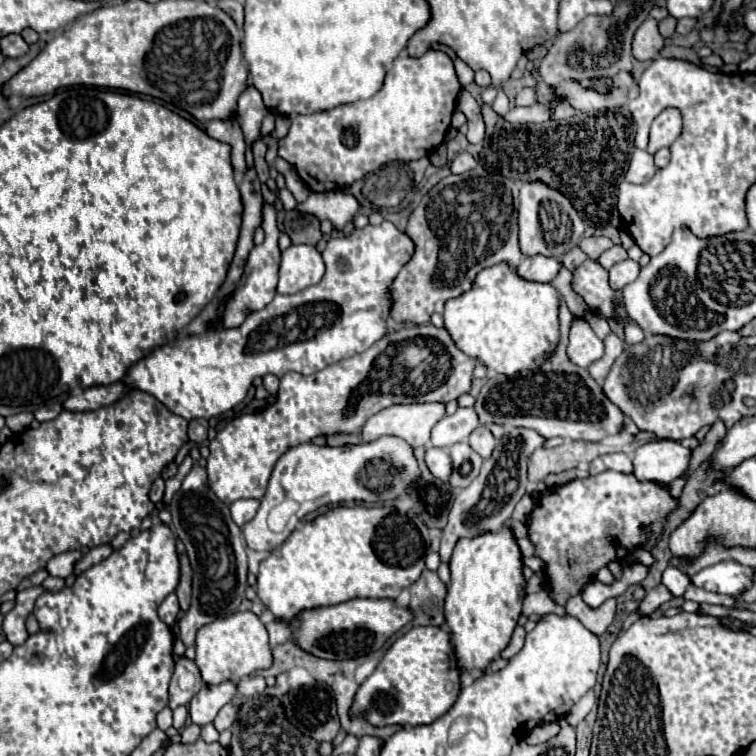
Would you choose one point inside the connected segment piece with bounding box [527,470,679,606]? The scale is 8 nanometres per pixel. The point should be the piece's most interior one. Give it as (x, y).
(578, 528)

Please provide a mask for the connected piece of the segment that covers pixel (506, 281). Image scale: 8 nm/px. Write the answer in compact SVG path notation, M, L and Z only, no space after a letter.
M509 266L481 270L469 292L445 304L443 318L457 348L497 374L539 368L559 344L559 292L551 284L517 278Z

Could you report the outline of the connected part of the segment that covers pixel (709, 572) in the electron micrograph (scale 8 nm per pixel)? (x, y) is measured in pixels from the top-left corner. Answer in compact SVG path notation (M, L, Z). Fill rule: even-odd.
M725 560L701 570L699 574L693 574L691 582L703 590L737 596L739 592L751 586L751 578L753 578L753 570L749 566L741 566L739 562Z

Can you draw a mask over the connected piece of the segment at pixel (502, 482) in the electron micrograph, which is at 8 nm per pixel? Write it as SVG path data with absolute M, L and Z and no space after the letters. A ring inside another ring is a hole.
M507 428L505 436L497 442L497 448L489 460L483 462L481 474L461 490L461 494L455 498L455 504L449 512L447 526L443 528L441 536L441 560L449 562L455 544L461 538L475 538L485 532L497 532L513 514L515 504L523 498L527 492L527 458L529 454L543 446L545 438L539 436L535 430L529 428Z

